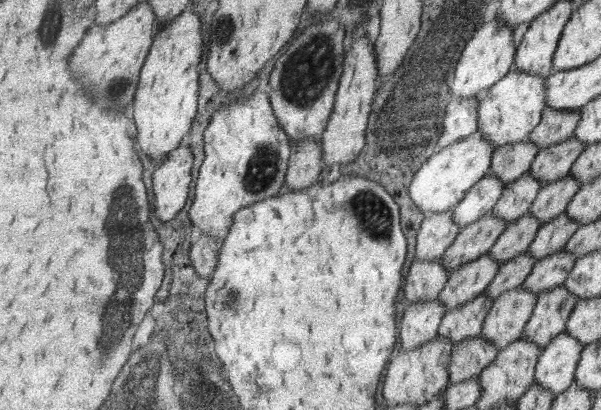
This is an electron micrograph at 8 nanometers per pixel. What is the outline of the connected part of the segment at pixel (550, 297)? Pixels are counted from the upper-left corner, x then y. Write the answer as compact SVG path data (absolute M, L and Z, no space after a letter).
M566 284L558 285L538 294L538 302L524 337L535 341L541 351L566 330L579 298L568 290Z

